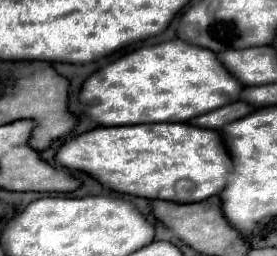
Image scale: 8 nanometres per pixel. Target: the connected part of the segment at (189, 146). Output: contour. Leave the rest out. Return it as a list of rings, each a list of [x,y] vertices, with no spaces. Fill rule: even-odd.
[[[147,124],[83,132],[61,144],[55,162],[63,168],[85,172],[103,188],[119,194],[189,204],[207,200],[223,190],[231,158],[227,158],[227,150],[223,150],[215,130],[199,130],[191,124]]]

